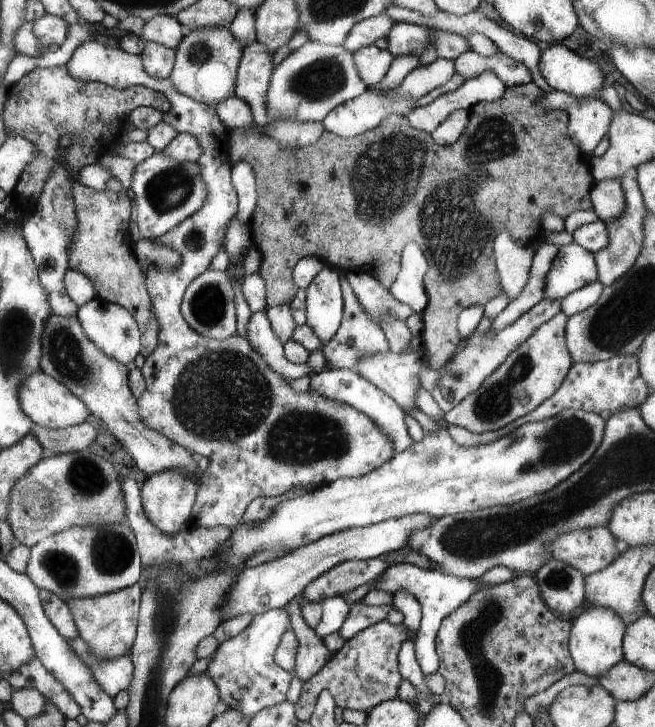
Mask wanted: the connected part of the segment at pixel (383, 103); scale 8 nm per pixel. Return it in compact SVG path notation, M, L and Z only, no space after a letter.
M371 90L361 92L353 100L347 100L327 112L321 120L325 132L341 138L355 138L377 128L389 116L405 116L415 108L417 100L405 96L381 96Z

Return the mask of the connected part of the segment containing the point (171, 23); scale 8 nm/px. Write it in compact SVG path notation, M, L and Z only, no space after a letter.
M153 16L153 18L145 20L139 36L147 42L155 42L155 44L175 50L179 40L185 38L189 32L191 30L181 26L175 16Z

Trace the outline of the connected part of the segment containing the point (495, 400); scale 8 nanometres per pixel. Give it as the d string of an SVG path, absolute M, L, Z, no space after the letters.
M559 312L551 320L535 328L535 332L525 342L509 352L505 360L487 378L483 378L477 390L469 392L459 404L445 412L447 426L459 426L477 434L497 430L533 412L539 404L553 396L553 392L561 388L569 368L573 366L573 358L567 350L565 340L565 326L567 316Z

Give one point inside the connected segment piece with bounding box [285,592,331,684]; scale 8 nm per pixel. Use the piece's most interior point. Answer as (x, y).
(311, 655)

